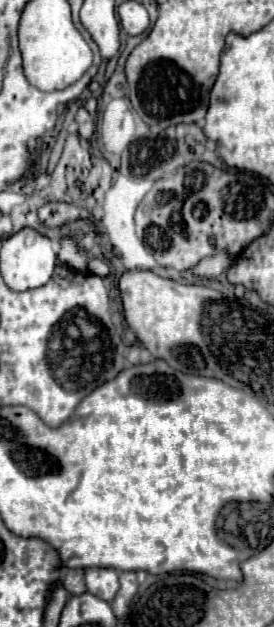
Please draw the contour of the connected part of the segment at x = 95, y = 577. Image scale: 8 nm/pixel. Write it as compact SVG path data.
M86 568L84 570L86 588L90 594L112 602L114 594L118 592L118 572L114 568Z

